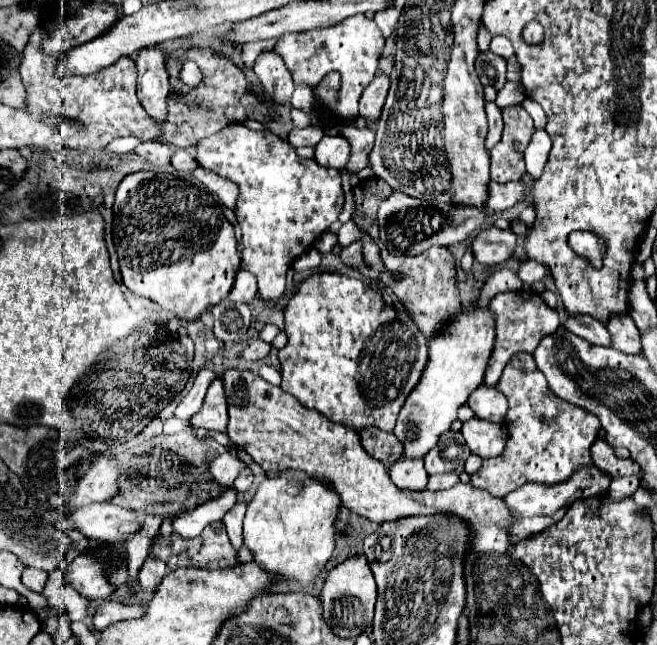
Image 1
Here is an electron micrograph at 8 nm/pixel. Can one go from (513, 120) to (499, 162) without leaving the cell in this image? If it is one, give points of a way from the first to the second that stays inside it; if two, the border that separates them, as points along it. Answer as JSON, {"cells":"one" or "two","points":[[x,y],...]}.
{"cells":"one","points":[[508,142]]}

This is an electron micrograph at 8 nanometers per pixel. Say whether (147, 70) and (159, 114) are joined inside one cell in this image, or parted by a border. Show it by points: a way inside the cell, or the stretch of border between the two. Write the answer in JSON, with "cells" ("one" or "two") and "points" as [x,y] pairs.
{"cells":"one","points":[[155,92]]}

